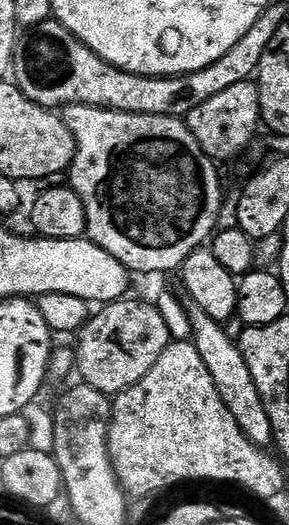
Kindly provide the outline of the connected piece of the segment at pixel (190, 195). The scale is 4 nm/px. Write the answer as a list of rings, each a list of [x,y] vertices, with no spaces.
[[[73,103],[64,108],[63,118],[77,142],[77,152],[67,172],[67,183],[79,197],[79,201],[83,201],[83,209],[87,213],[85,229],[88,238],[92,239],[95,245],[107,249],[107,253],[111,253],[111,257],[115,257],[115,261],[129,268],[130,272],[176,272],[185,264],[187,257],[191,257],[193,251],[210,242],[211,236],[218,230],[217,218],[221,215],[221,175],[217,172],[218,164],[209,159],[207,153],[203,153],[203,149],[199,149],[199,141],[195,141],[184,118],[175,115],[144,115],[143,113],[110,111],[107,107],[89,107],[86,103]]]

